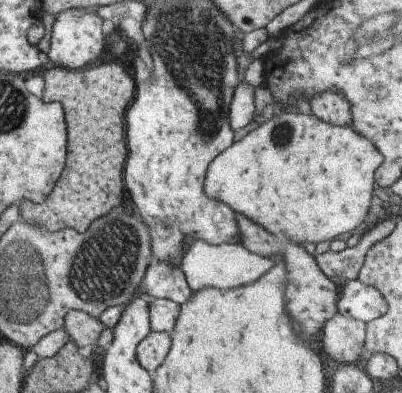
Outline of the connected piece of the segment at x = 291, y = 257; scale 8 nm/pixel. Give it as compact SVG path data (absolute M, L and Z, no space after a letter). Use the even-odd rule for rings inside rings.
M236 214L237 227L239 227L239 237L243 244L251 253L262 255L273 259L274 262L283 262L287 270L287 285L285 285L285 299L287 299L287 307L295 317L297 323L297 331L301 331L301 335L305 339L311 339L321 327L330 319L338 314L337 307L337 289L331 278L327 277L319 265L317 265L315 257L309 255L303 246L296 243L289 243L285 239L285 235L275 237L269 231L265 231L263 227L259 227L257 223L249 221L247 217Z

